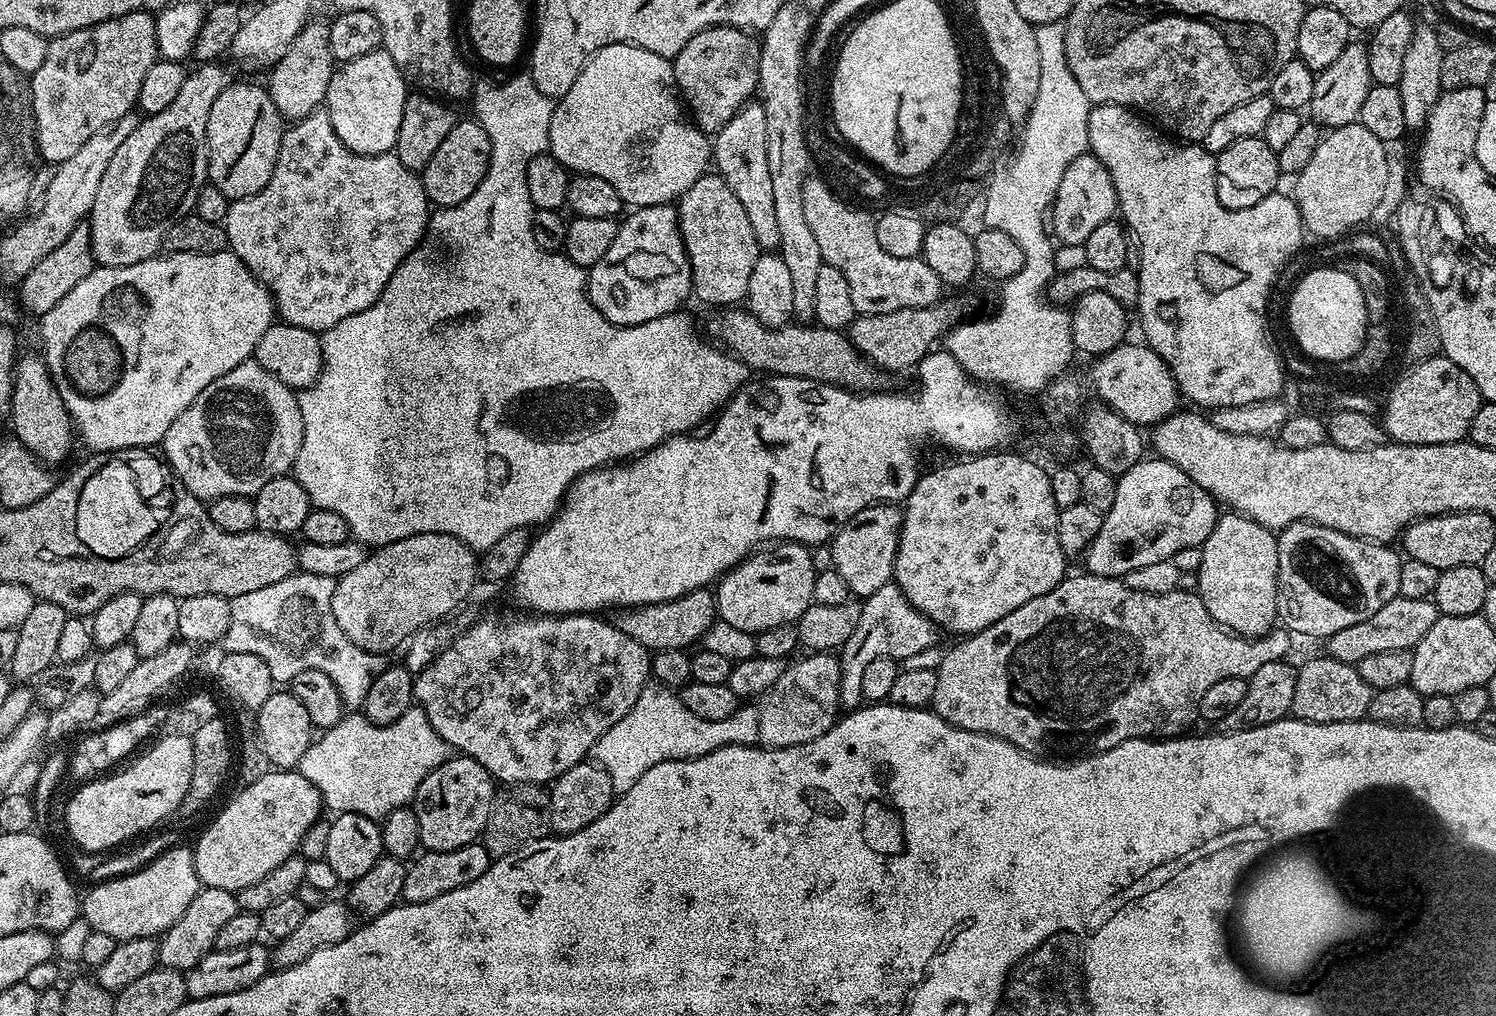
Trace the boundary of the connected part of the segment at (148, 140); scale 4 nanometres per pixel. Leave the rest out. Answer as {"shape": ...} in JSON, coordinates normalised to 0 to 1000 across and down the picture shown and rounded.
{"shape":[[[134,62],[132,67],[128,68],[119,96],[116,96],[111,108],[102,114],[96,114],[87,136],[79,144],[76,156],[74,156],[74,163],[71,163],[71,171],[68,171],[68,179],[66,182],[66,191],[63,191],[63,203],[58,218],[61,254],[65,261],[78,264],[100,256],[109,245],[111,226],[114,226],[114,222],[116,222],[116,219],[122,214],[129,212],[132,191],[139,177],[138,124],[140,116],[140,104],[143,104],[143,96],[146,96],[146,93],[148,93],[148,89],[151,89],[154,82],[152,71],[148,63]]]}

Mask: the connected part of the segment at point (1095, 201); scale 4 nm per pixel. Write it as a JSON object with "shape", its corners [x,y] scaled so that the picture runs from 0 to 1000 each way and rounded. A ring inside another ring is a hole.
{"shape":[[[729,152],[718,156],[718,159],[713,163],[713,171],[710,171],[710,179],[707,179],[706,198],[702,206],[702,224],[705,235],[708,239],[709,236],[711,240],[724,242],[729,229],[737,222],[737,219],[744,216],[747,209],[745,179],[739,163],[737,163],[735,156]]]}

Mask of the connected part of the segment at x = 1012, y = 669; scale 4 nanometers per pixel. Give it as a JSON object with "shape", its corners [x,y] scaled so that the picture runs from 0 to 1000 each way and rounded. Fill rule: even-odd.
{"shape":[[[712,566],[709,575],[705,577],[705,581],[702,581],[699,585],[694,585],[694,589],[689,589],[689,593],[685,593],[684,596],[680,596],[680,600],[675,600],[675,604],[672,604],[672,608],[667,608],[667,612],[664,612],[664,616],[659,616],[659,620],[652,622],[650,626],[644,627],[641,632],[639,632],[642,634],[638,635],[635,640],[633,639],[631,642],[628,657],[626,658],[627,675],[624,679],[624,687],[622,692],[624,700],[630,709],[640,715],[643,719],[658,720],[660,724],[666,724],[672,730],[675,730],[678,736],[689,734],[689,730],[690,730],[691,738],[694,738],[694,734],[695,734],[695,720],[697,719],[702,720],[702,722],[709,722],[709,720],[715,719],[717,715],[718,717],[721,715],[721,719],[717,724],[713,724],[713,726],[707,728],[707,732],[703,738],[703,746],[732,744],[733,741],[742,738],[753,728],[763,728],[770,725],[785,726],[793,721],[796,718],[794,716],[798,711],[800,712],[802,704],[803,683],[806,683],[806,679],[809,679],[809,675],[811,675],[811,671],[817,671],[817,667],[830,667],[834,669],[834,666],[838,663],[838,659],[842,659],[844,656],[846,656],[846,652],[854,652],[859,649],[862,645],[860,642],[864,638],[864,627],[856,616],[851,617],[850,621],[842,628],[828,626],[826,622],[821,621],[810,607],[809,600],[806,600],[801,582],[791,583],[792,581],[787,581],[782,585],[763,585],[763,581],[755,581],[755,577],[753,577],[751,570],[745,567],[724,566]],[[684,693],[689,693],[689,695],[721,693],[721,699],[719,699],[719,705],[718,705],[718,699],[717,699],[717,703],[714,703],[714,711],[713,713],[706,711],[709,707],[705,707],[705,705],[701,707],[701,711],[703,711],[703,713],[698,713],[699,707],[697,709],[694,703],[690,705],[690,701],[687,701],[689,697],[682,697],[679,701],[676,699],[676,695],[684,695]],[[741,711],[747,711],[747,713],[745,713],[745,717],[741,720],[741,724],[737,724],[735,719],[738,719],[741,715]]]}

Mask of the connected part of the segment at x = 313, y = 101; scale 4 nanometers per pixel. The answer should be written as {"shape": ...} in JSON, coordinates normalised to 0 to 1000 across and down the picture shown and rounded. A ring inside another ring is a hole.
{"shape":[[[209,18],[194,41],[194,49],[189,53],[186,61],[182,64],[178,72],[178,86],[183,104],[186,104],[191,119],[197,120],[212,109],[218,96],[221,77],[226,66],[226,60],[221,49],[221,30],[219,24],[214,18]]]}

